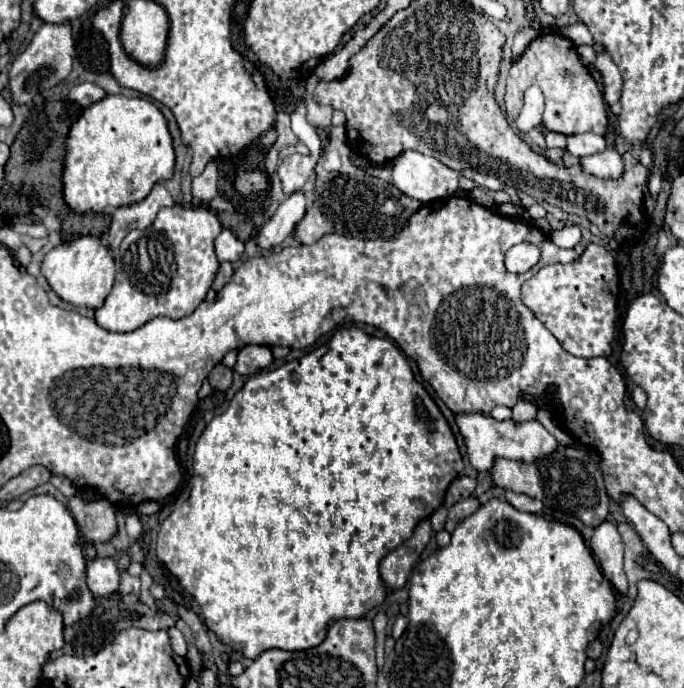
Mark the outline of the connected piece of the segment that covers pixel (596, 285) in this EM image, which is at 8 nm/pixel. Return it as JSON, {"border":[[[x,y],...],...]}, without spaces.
{"border":[[[589,243],[589,245],[585,247],[585,251],[581,253],[579,261],[565,263],[565,265],[563,265],[563,263],[555,263],[555,265],[547,265],[547,267],[539,269],[529,281],[525,281],[525,283],[521,285],[521,299],[523,299],[523,303],[535,313],[535,317],[557,337],[557,341],[563,345],[565,351],[569,351],[569,353],[575,355],[575,357],[607,357],[607,355],[611,355],[611,341],[613,341],[613,337],[615,337],[615,319],[617,319],[617,299],[615,299],[615,291],[619,291],[619,271],[617,271],[617,265],[615,265],[613,255],[609,253],[609,249],[605,249],[605,247],[597,245],[597,243]]]}

